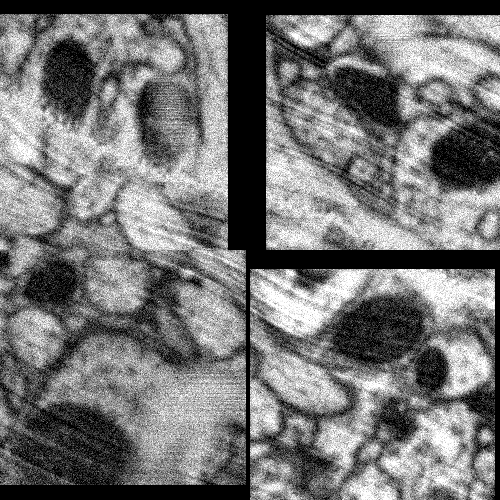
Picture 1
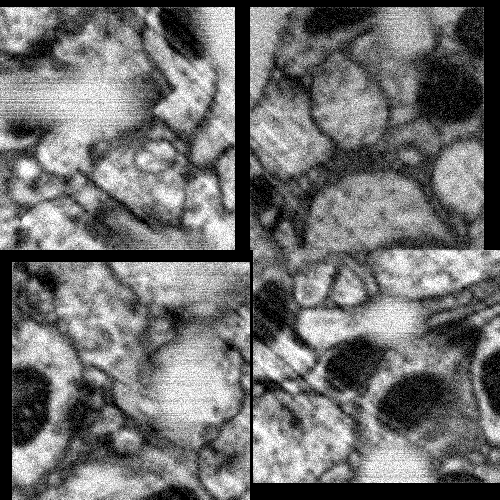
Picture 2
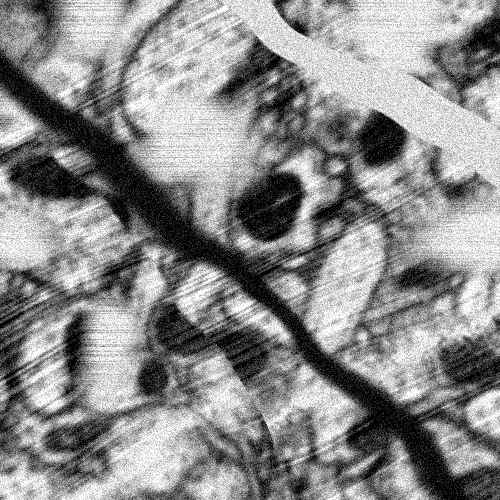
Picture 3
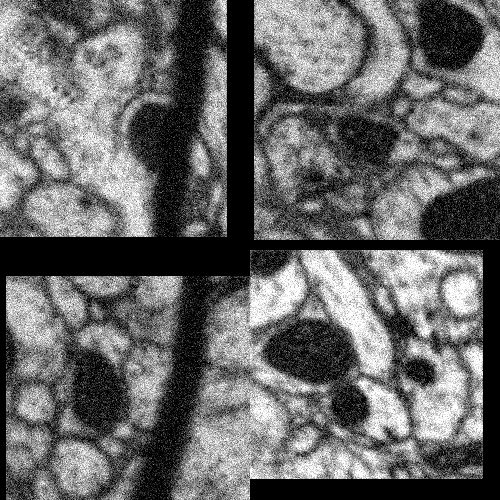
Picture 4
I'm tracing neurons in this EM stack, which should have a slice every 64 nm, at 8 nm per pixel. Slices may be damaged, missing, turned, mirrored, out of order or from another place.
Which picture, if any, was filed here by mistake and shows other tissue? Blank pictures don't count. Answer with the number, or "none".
none

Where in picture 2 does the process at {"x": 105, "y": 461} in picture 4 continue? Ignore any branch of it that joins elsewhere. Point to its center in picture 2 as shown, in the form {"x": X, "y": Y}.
{"x": 462, "y": 178}

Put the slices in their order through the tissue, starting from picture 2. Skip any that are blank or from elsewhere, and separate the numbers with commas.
2, 3, 1, 4

